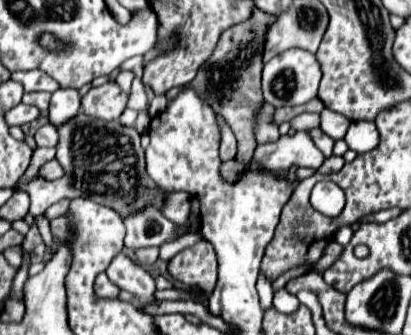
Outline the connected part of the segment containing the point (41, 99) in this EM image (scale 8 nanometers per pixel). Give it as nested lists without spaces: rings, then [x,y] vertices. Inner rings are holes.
[[[25,93],[23,95],[23,103],[29,103],[29,105],[35,105],[41,109],[41,113],[47,111],[47,105],[49,105],[49,93]]]

